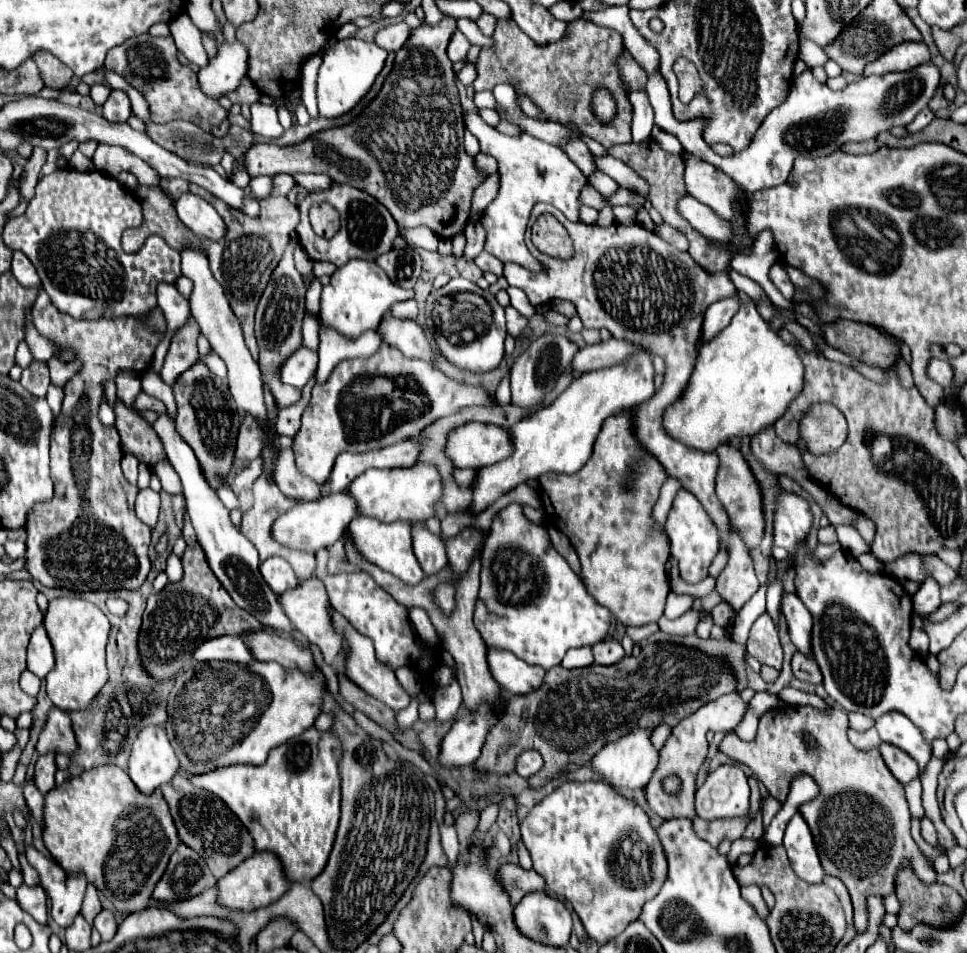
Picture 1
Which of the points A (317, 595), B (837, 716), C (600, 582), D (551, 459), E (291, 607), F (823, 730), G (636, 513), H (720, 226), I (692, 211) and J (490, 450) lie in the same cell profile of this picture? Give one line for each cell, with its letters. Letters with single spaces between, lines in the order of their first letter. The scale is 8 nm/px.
A E
B F
C G
D
H I
J

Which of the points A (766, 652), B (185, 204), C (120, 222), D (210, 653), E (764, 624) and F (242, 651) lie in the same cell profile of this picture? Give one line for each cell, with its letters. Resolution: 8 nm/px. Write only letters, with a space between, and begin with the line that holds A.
A E
B
C
D F

